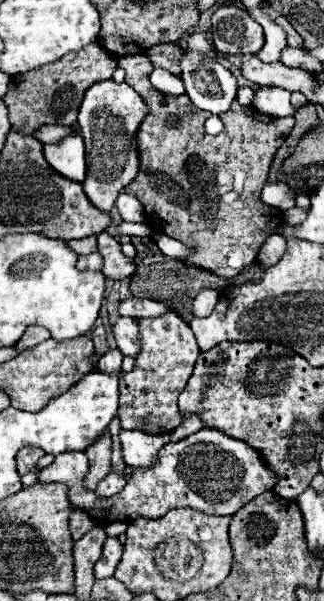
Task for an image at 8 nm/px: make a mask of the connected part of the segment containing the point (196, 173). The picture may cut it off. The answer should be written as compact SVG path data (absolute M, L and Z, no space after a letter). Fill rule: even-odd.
M144 53L136 55L124 55L118 59L118 67L126 71L126 83L140 93L144 103L150 107L150 113L144 117L144 121L138 127L136 141L138 141L138 157L140 157L140 169L136 179L126 185L126 193L134 195L144 211L148 213L148 225L156 231L162 231L174 239L182 239L186 245L194 245L196 253L186 261L188 265L196 265L202 269L214 269L216 275L222 279L234 279L242 273L244 267L252 265L256 261L258 249L266 241L268 235L276 231L278 225L284 223L282 211L268 207L260 201L260 191L266 183L266 175L272 163L272 157L276 149L282 145L284 137L294 127L294 117L270 117L258 113L252 105L240 105L238 101L232 103L232 107L226 113L220 113L220 119L224 123L224 131L220 135L208 135L204 131L204 121L210 113L202 109L194 109L190 105L190 97L186 95L162 95L158 93L150 81L148 75L154 69L152 63L146 59ZM178 115L182 119L180 127L168 127L166 117Z

